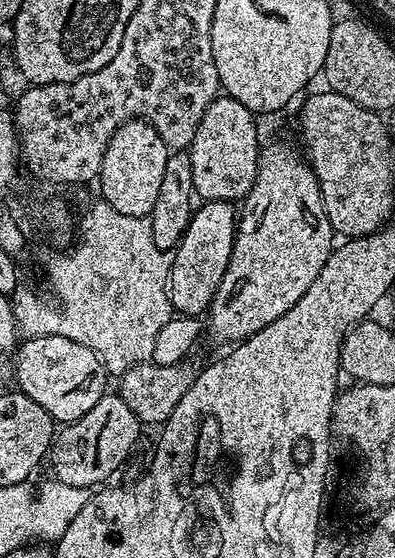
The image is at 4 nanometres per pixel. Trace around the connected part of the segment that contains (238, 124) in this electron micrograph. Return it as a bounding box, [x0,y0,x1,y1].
[187,96,263,203]

